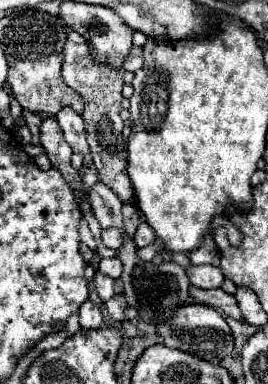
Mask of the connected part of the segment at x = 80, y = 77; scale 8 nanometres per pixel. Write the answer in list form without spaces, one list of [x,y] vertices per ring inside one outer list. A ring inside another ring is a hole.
[[[69,29],[69,39],[65,43],[65,59],[63,59],[63,79],[69,87],[73,87],[85,101],[83,121],[87,131],[87,143],[93,155],[93,163],[99,171],[99,177],[105,185],[113,189],[113,193],[123,203],[133,203],[135,193],[131,179],[127,175],[127,149],[123,141],[123,119],[119,117],[121,111],[121,87],[123,87],[123,75],[119,69],[113,69],[105,63],[95,63],[89,53],[89,41],[81,37],[79,33]]]

